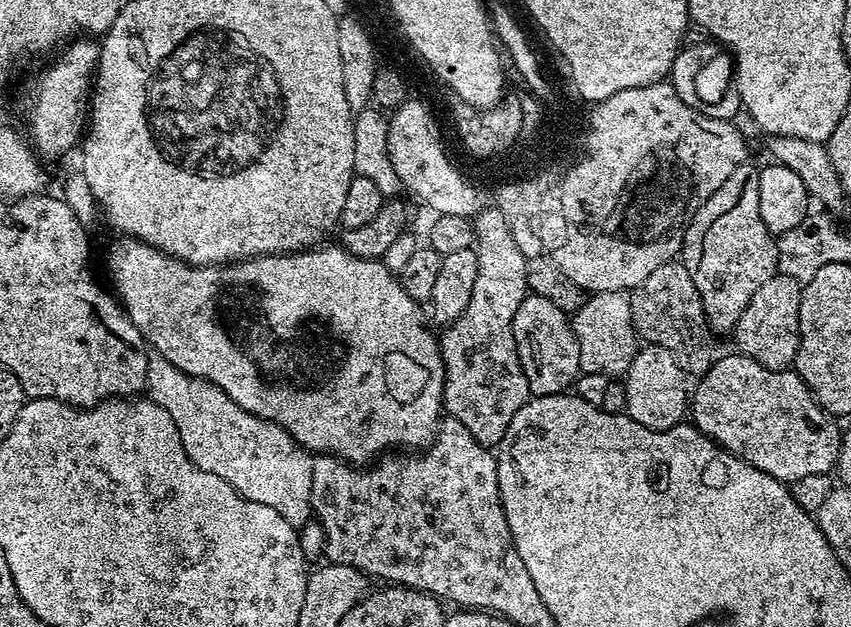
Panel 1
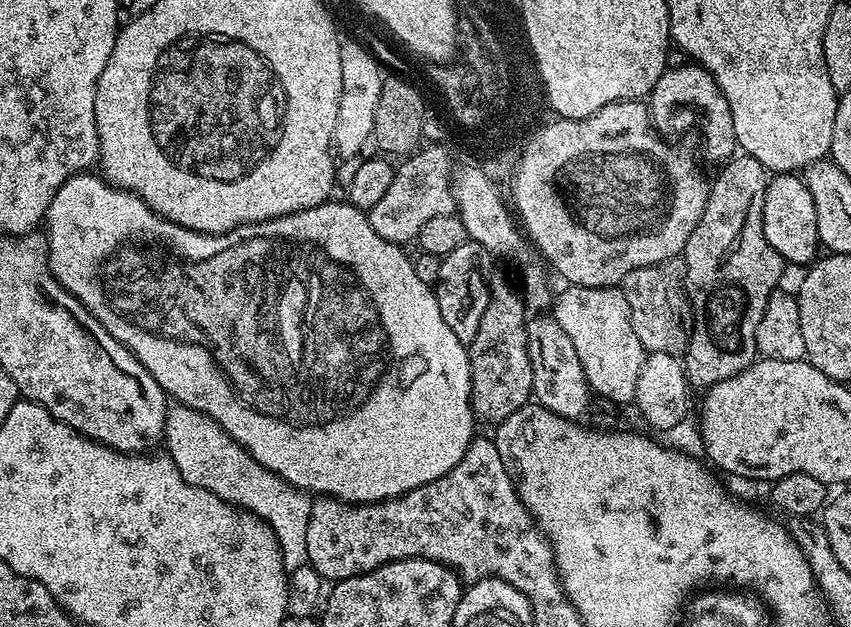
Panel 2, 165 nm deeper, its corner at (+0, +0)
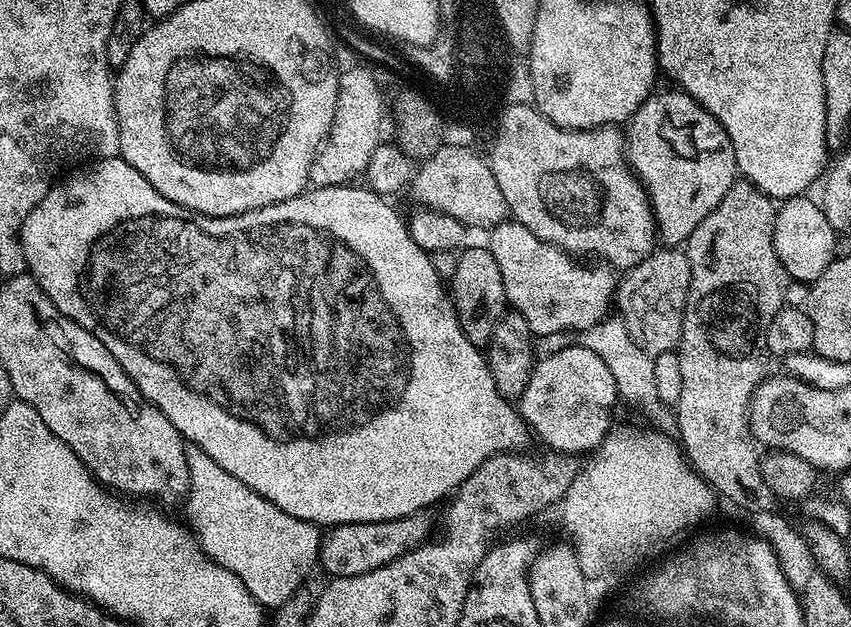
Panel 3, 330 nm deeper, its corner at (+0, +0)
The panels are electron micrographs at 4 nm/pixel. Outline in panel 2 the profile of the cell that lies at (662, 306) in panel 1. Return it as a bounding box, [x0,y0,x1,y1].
[622,258,694,357]

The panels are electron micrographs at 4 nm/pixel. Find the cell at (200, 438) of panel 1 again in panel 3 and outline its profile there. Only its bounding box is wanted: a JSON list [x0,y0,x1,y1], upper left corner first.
[188,446,322,609]

